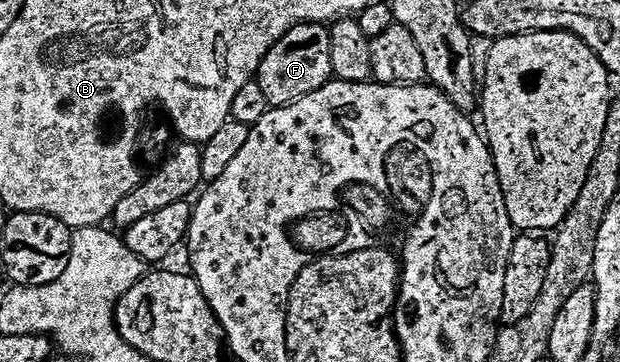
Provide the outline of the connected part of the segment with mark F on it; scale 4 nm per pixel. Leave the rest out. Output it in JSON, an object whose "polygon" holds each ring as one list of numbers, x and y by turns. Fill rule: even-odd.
{"polygon":[[297,22,268,49,260,60,255,80,263,90,270,106,285,105,295,98,309,94,332,78,330,35,322,22]]}

